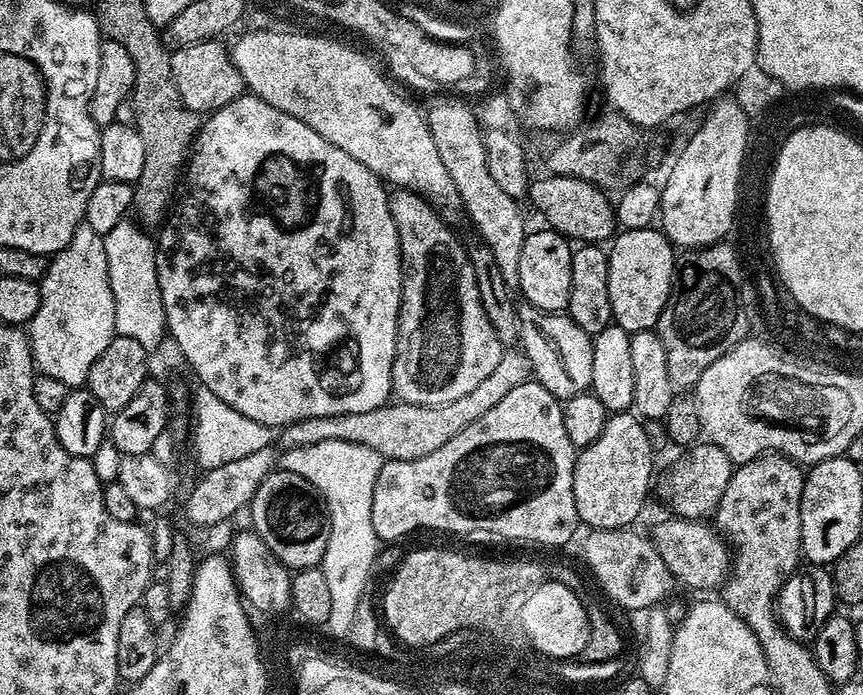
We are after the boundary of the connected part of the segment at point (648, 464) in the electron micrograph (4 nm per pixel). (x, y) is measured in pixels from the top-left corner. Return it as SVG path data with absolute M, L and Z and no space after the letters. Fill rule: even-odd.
M631 411L617 412L609 415L606 426L602 426L602 434L598 434L598 442L590 442L590 446L579 449L574 466L574 506L578 510L580 524L589 529L627 528L635 525L644 503L648 500L648 487L653 487L652 459L654 453L650 441L646 438L644 420Z

